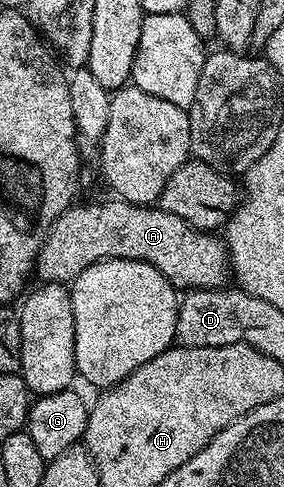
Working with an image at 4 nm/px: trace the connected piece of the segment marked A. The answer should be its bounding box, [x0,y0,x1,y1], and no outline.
[35,199,230,290]

